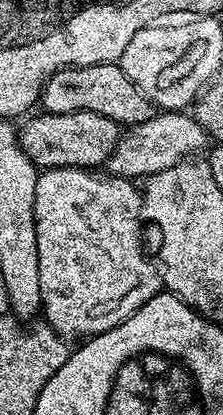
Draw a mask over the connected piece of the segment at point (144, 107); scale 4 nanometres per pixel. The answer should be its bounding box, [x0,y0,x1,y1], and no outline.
[41,62,157,128]

